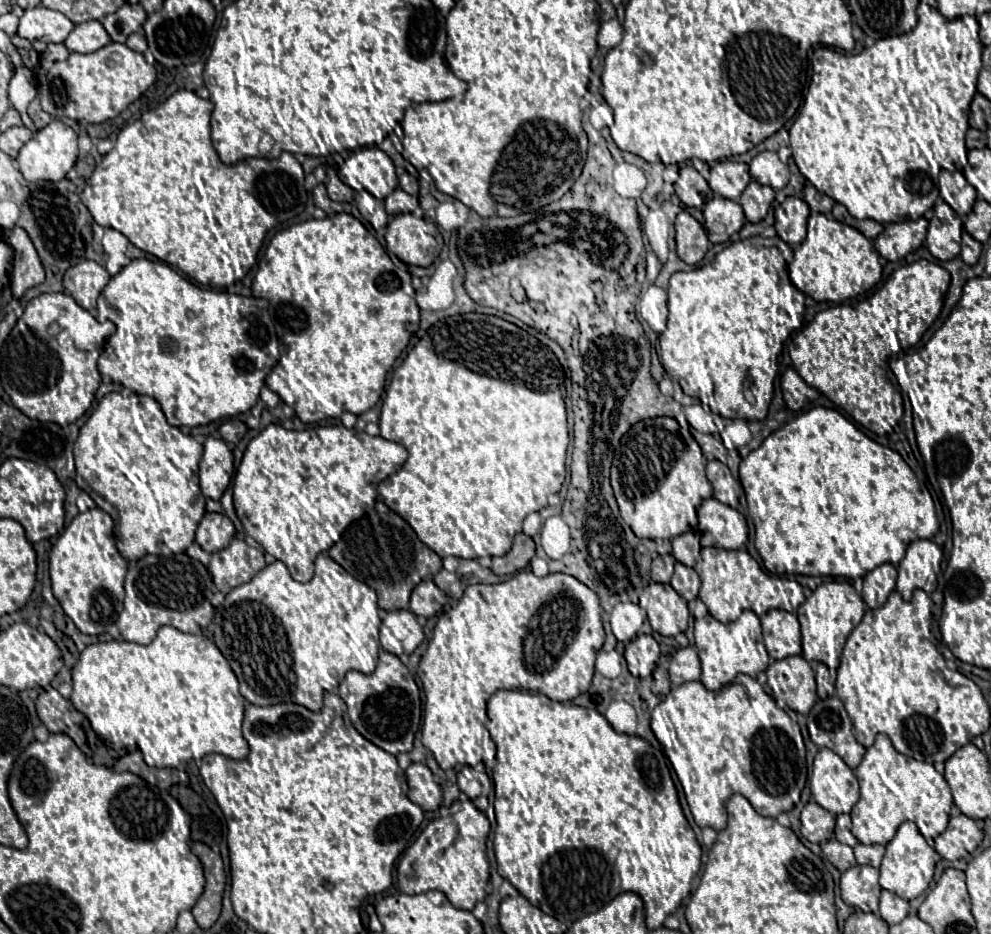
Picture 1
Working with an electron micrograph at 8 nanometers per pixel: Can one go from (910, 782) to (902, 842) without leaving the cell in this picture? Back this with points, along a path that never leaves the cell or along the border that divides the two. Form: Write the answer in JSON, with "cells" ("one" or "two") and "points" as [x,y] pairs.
{"cells":"two","points":[[886,846],[895,836],[897,829],[905,821],[915,823],[921,835],[927,840],[927,843],[933,845]]}

